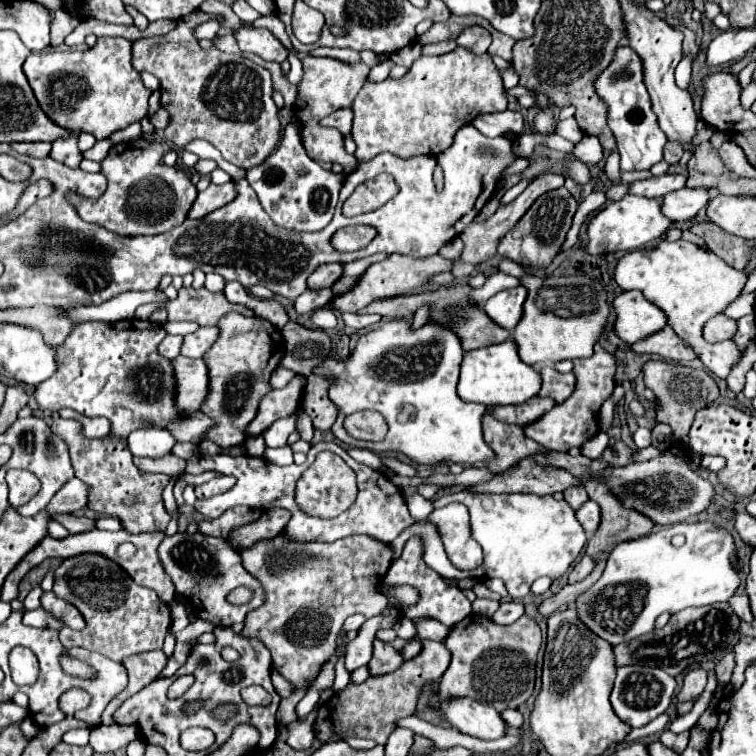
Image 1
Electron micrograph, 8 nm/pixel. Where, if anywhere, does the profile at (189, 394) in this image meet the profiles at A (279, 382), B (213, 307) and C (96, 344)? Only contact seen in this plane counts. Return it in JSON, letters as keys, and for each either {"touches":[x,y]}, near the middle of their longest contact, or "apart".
{"A":"apart","B":"apart","C":{"touches":[175,389]}}

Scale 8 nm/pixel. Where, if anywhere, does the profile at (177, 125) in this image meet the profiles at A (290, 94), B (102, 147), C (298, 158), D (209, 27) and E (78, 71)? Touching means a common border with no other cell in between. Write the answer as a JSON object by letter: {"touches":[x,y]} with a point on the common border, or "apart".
{"A":{"touches":[266,69]},"B":"apart","C":{"touches":[272,152]},"D":{"touches":[201,23]},"E":{"touches":[131,59]}}

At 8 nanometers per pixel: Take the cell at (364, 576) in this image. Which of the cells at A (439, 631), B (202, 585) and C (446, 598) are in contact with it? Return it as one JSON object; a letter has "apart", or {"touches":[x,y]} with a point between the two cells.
{"A":"apart","B":{"touches":[252,577]},"C":{"touches":[386,571]}}

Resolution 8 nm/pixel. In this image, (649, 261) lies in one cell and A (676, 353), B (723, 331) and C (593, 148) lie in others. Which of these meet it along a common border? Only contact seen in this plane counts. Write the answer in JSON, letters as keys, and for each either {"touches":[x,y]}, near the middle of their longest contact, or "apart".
{"A":{"touches":[683,340]},"B":{"touches":[704,326]},"C":"apart"}

